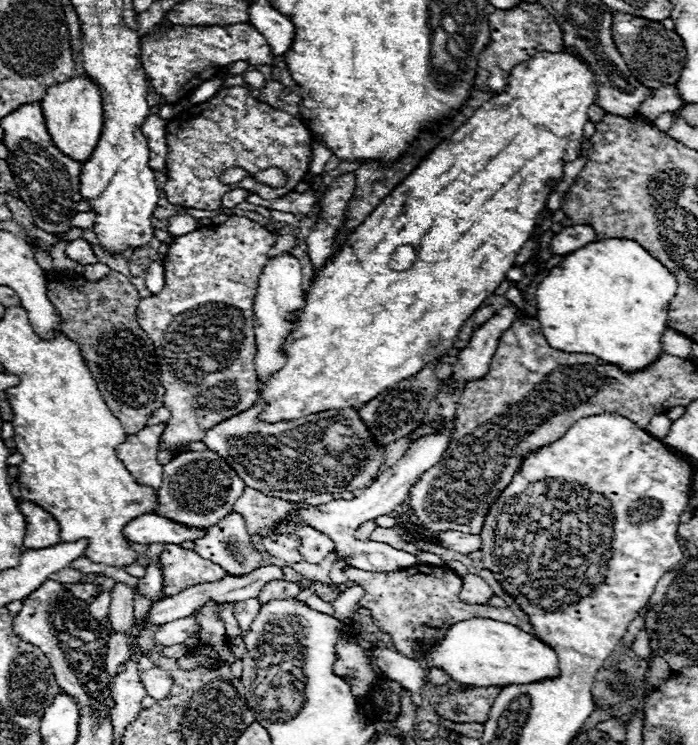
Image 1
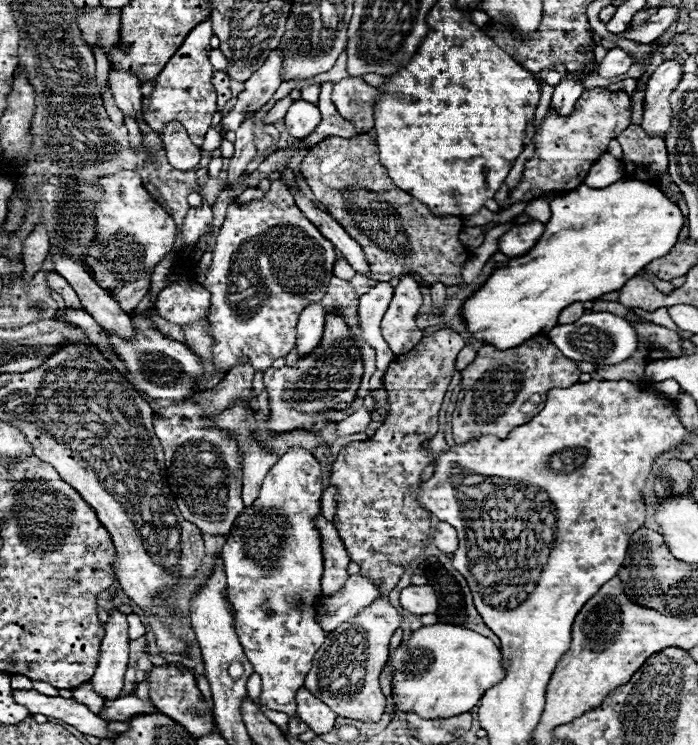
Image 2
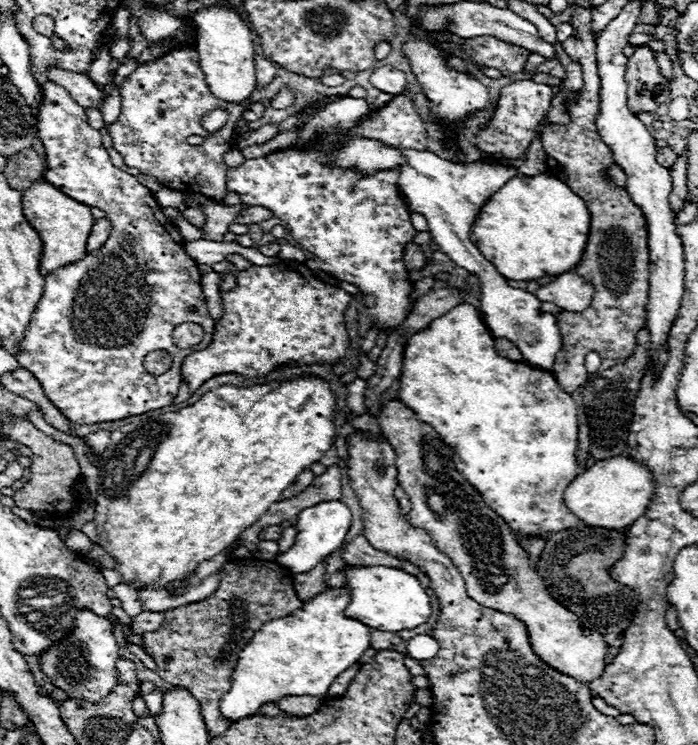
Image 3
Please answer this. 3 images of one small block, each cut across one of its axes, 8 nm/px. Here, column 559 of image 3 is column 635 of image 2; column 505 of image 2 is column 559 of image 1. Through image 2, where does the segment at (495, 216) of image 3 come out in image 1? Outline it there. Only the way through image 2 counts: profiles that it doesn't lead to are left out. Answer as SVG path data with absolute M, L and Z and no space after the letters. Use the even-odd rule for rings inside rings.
M598 240L564 256L560 266L546 274L536 290L536 318L542 324L542 334L554 348L562 348L562 352L594 354L600 360L620 366L622 372L638 372L662 356L662 334L666 330L668 304L676 290L678 282L674 274L634 240Z

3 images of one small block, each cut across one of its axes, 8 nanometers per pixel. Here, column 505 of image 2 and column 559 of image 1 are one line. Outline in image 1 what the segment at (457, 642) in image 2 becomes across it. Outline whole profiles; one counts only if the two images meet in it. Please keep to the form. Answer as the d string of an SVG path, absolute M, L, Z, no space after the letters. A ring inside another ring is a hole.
M470 618L450 626L440 646L434 648L432 664L440 664L456 682L480 688L532 684L560 676L558 654L550 646L518 626L490 618Z

